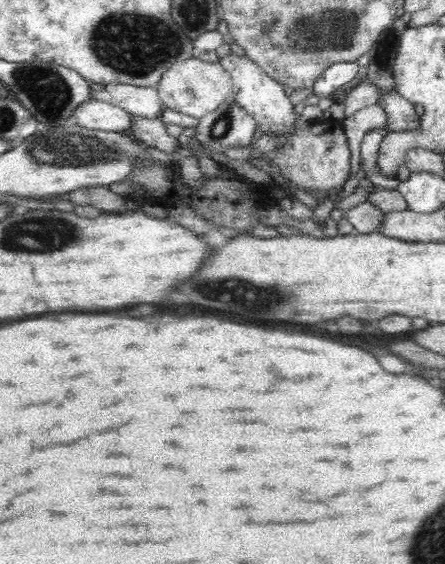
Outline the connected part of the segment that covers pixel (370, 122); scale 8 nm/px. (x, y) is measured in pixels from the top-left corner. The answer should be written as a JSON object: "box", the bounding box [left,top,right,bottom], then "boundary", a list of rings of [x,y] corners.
{"box":[340,103,388,175],"boundary":[[[375,103],[355,111],[351,116],[345,117],[340,125],[347,137],[349,151],[351,151],[351,168],[349,175],[356,174],[360,168],[360,148],[367,132],[375,128],[383,128],[388,124],[387,113],[383,105]]]}

